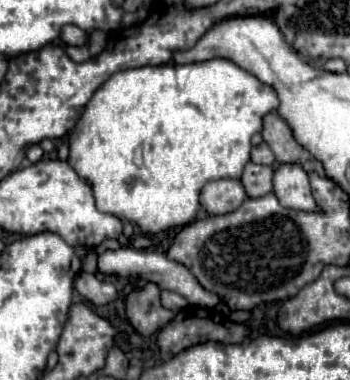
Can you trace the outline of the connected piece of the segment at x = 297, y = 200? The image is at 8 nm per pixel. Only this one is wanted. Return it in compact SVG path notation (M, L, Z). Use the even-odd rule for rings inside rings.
M277 165L273 173L273 193L279 203L295 211L321 211L309 187L309 177L299 165Z

